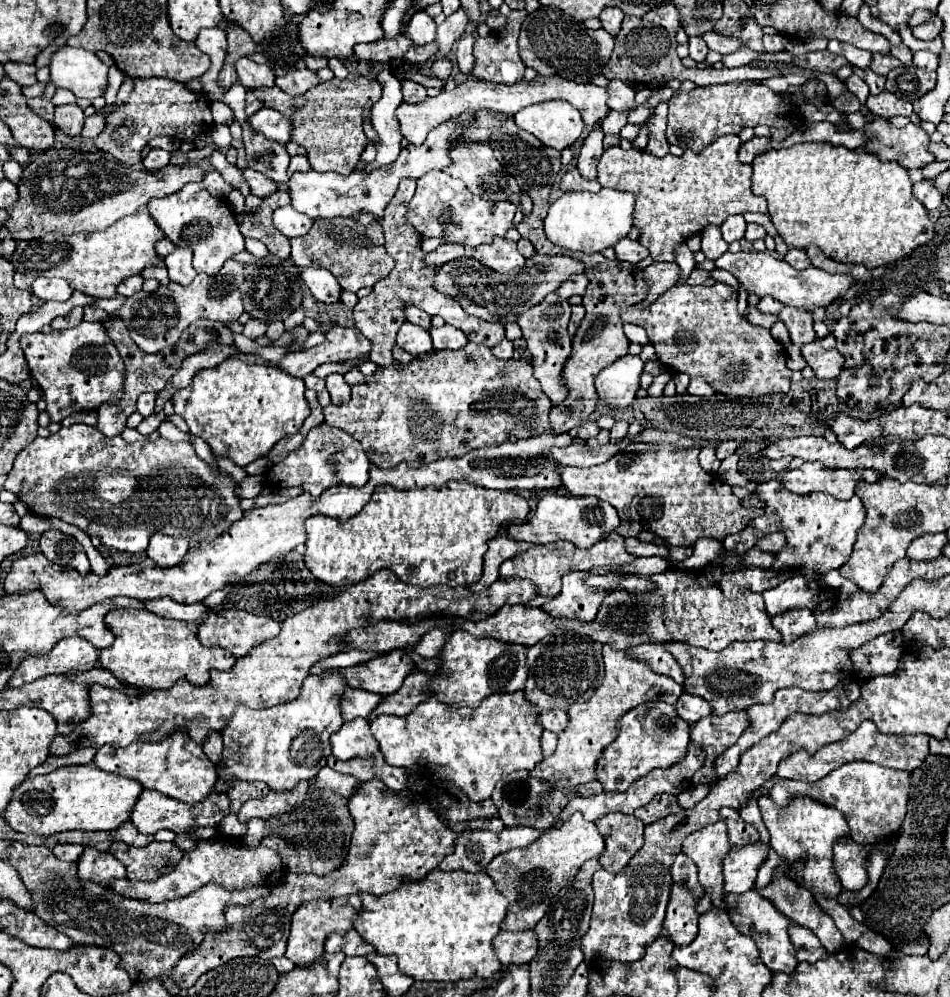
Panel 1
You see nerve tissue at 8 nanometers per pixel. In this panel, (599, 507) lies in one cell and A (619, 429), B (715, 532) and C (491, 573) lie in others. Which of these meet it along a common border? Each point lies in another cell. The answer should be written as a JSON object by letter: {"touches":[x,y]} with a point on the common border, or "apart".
{"A":"apart","B":{"touches":[601,500]},"C":{"touches":[518,540]}}

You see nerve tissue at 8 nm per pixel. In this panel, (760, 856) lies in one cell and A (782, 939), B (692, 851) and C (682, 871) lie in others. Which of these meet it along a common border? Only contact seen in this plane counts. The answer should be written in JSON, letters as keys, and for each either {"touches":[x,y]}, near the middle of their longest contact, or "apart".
{"A":{"touches":[739,893]},"B":{"touches":[721,870]},"C":"apart"}

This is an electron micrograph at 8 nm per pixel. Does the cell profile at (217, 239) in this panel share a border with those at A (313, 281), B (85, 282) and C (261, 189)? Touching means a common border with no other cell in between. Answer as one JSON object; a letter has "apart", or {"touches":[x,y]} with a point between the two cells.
{"A":"apart","B":{"touches":[157,222]},"C":"apart"}

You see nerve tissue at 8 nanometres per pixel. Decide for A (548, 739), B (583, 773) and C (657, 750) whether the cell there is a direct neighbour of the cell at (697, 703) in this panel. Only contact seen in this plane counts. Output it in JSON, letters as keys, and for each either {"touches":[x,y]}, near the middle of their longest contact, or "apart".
{"A":"apart","B":{"touches":[679,697]},"C":{"touches":[681,716]}}

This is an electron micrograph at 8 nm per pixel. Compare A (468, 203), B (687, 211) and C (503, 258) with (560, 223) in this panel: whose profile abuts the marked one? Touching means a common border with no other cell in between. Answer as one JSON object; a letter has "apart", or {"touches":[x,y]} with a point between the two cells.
{"A":"apart","B":{"touches":[627,192]},"C":"apart"}

